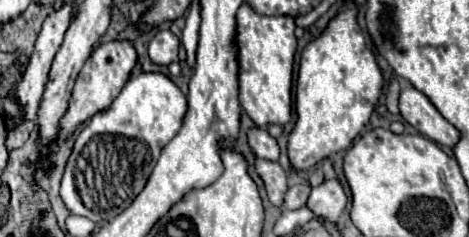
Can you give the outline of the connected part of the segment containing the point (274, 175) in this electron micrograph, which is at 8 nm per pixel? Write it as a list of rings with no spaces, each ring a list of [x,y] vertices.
[[[256,159],[256,171],[260,173],[260,177],[262,177],[264,185],[266,185],[266,193],[268,193],[270,203],[276,205],[276,207],[282,207],[284,195],[288,191],[284,169],[278,163]]]

